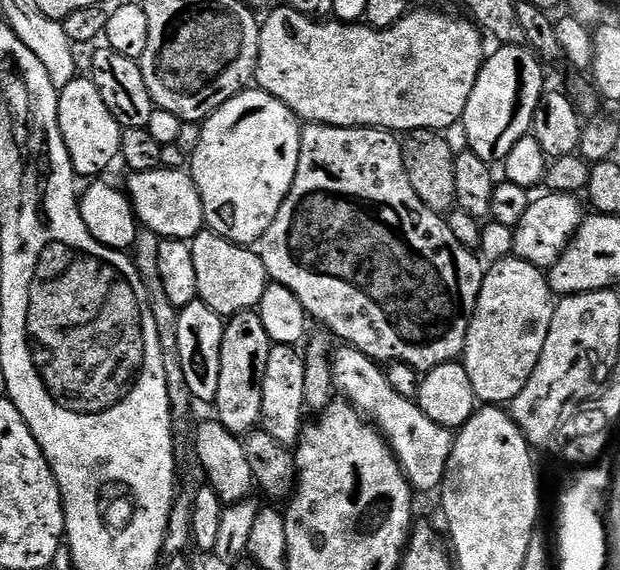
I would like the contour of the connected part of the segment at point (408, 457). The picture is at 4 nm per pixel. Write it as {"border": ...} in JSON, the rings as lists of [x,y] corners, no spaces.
{"border":[[[345,346],[334,355],[333,383],[336,391],[384,436],[410,485],[418,493],[436,493],[445,480],[454,433],[439,426],[439,422],[431,422],[416,400],[408,400],[396,392],[389,382],[386,369],[357,348]]]}

